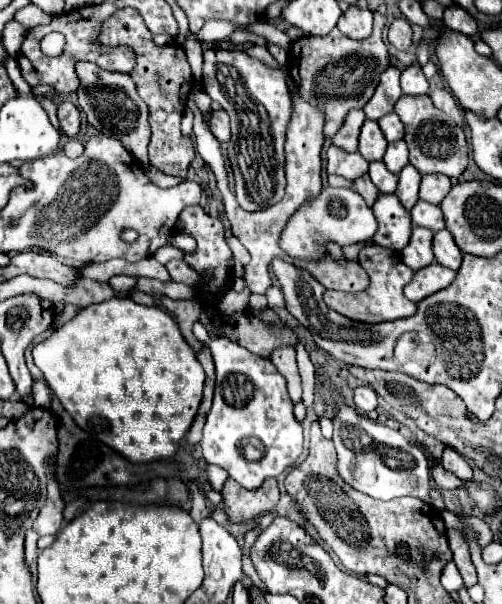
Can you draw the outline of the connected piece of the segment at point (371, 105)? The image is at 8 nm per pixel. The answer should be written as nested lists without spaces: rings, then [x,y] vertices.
[[[388,67],[380,75],[380,83],[372,95],[372,99],[364,105],[364,113],[368,119],[378,121],[382,115],[390,113],[394,109],[394,103],[400,99],[400,71],[396,67]]]

